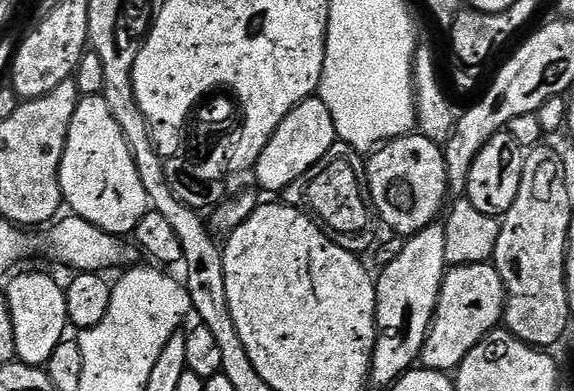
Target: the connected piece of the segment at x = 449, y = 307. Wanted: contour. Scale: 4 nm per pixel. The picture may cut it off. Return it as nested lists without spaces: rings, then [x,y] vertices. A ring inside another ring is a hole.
[[[491,262],[449,266],[444,273],[436,312],[422,345],[419,362],[430,371],[455,372],[466,353],[485,342],[490,332],[501,326],[504,297],[504,282]]]

